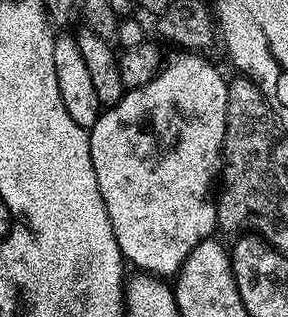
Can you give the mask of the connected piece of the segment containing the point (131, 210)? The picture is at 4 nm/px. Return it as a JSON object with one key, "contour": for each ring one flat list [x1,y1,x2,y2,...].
{"contour":[[54,38,55,45,55,81,59,81,59,97,63,97,63,109,67,109,67,117,75,121,75,125,88,129,89,148,91,149,91,165,95,169,95,181,99,181,99,193,103,197,103,205,107,209,107,217,111,217,111,229,115,233,115,241,121,250,121,258,126,264,138,267,149,275,173,275,176,276,185,266,189,255,193,252,201,240,208,239,214,234,217,227,217,204,214,199,215,180,219,175,219,168,223,163,223,148,225,146,225,114,227,113,227,93,229,85,226,76,221,76,201,53,177,53,169,64,162,66,151,81,142,87,134,87,126,90,125,96,113,107,104,108,97,119,99,104,95,97,95,88,91,77,87,74,87,65,83,65,83,57,79,57,76,38]]}

